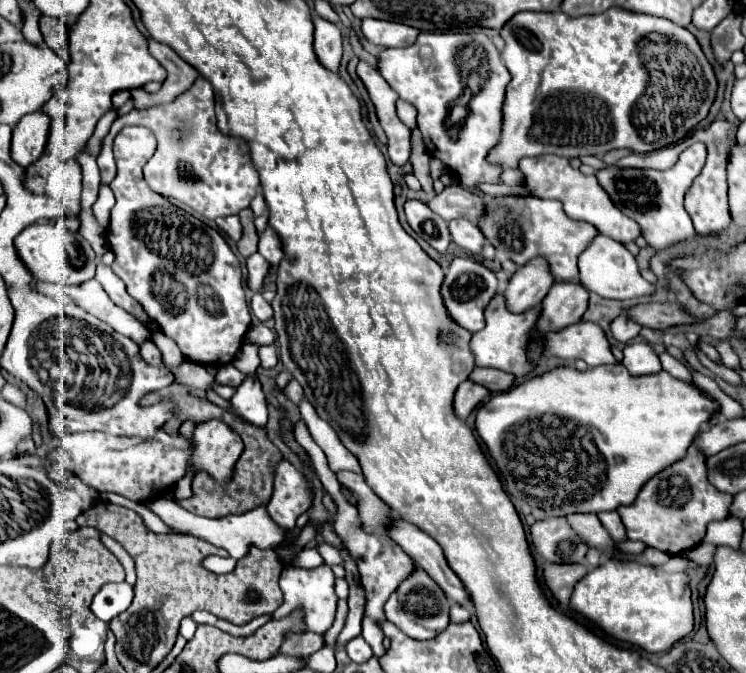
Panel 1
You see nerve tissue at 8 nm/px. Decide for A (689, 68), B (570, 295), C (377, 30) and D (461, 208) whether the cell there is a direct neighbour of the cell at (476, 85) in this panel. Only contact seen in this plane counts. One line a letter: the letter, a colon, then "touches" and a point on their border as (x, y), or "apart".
A: touches (502, 111)
B: apart
C: touches (403, 46)
D: touches (466, 187)

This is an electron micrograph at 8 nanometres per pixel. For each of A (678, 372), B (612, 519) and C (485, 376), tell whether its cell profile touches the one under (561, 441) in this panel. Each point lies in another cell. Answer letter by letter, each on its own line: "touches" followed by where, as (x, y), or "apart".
A: touches (675, 377)
B: touches (607, 510)
C: touches (506, 390)

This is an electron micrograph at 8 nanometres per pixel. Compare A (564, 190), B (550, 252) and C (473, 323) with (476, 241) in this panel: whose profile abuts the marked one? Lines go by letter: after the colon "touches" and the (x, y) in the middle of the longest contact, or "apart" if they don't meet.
A: apart
B: touches (481, 232)
C: touches (471, 255)

